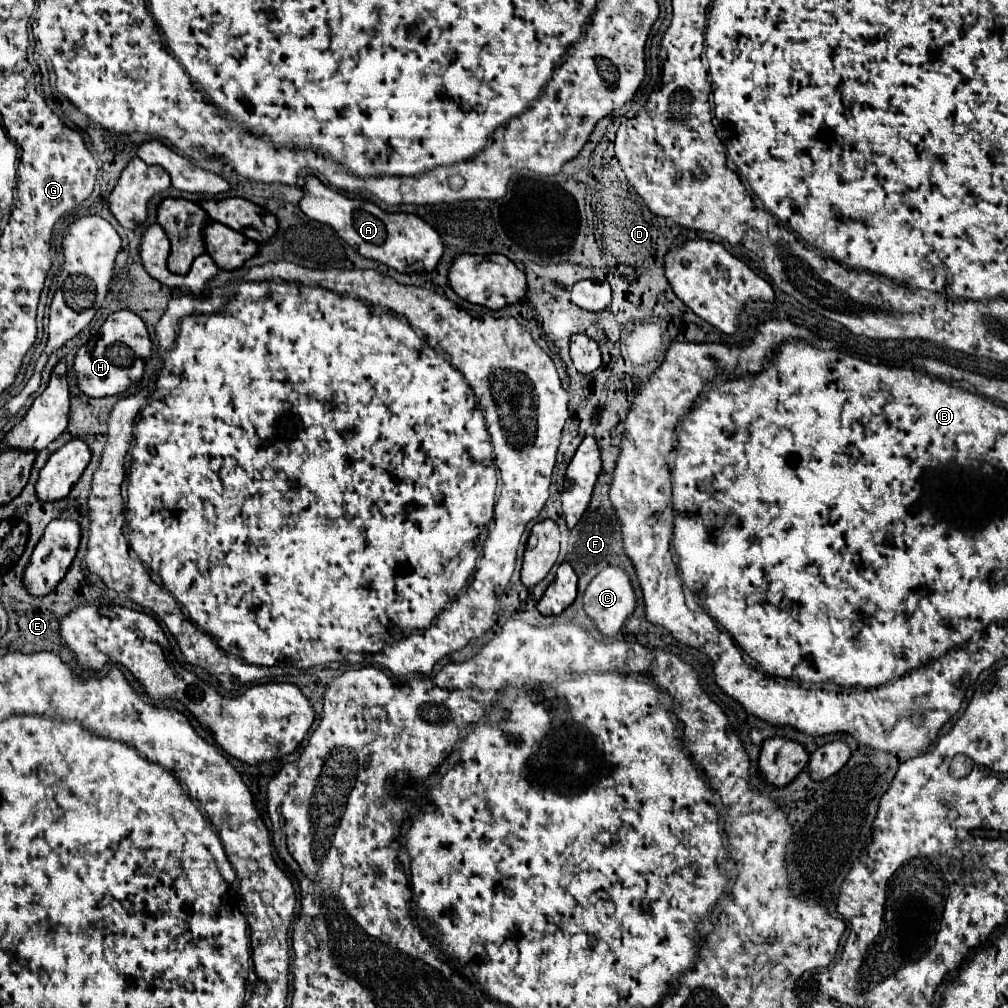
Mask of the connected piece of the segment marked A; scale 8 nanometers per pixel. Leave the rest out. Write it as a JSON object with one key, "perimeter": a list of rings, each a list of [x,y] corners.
{"perimeter":[[[307,177],[305,197],[299,207],[309,219],[331,225],[337,235],[363,257],[385,263],[399,273],[407,273],[407,267],[417,261],[423,261],[427,271],[435,271],[437,263],[445,253],[439,233],[417,215],[385,212],[370,201],[345,197],[339,191],[323,185],[317,177]]]}

